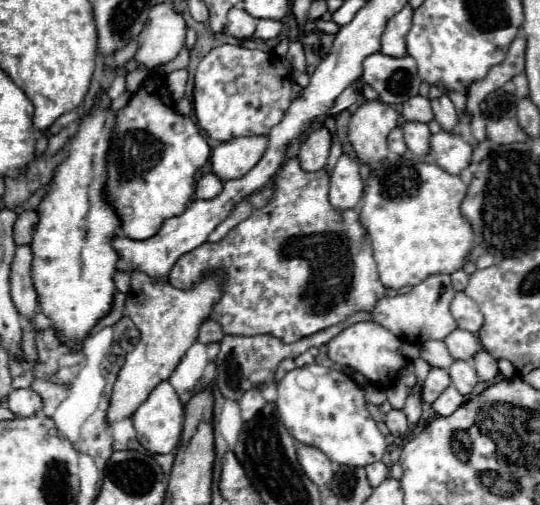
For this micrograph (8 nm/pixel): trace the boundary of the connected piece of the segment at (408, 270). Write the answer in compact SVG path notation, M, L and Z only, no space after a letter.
M391 159L373 167L365 181L359 215L371 237L379 279L385 287L417 285L431 275L451 275L463 267L473 241L473 229L459 209L465 193L467 185L435 163Z

